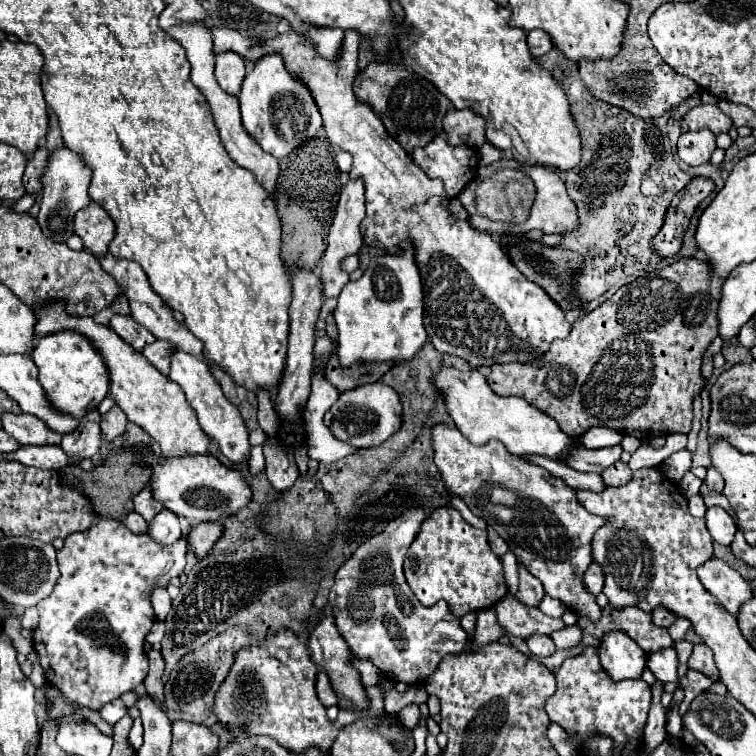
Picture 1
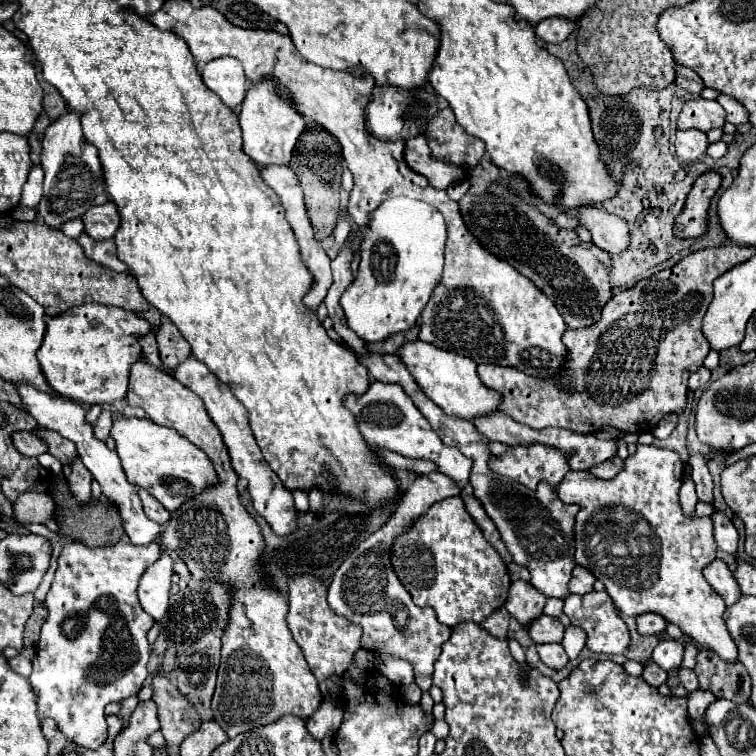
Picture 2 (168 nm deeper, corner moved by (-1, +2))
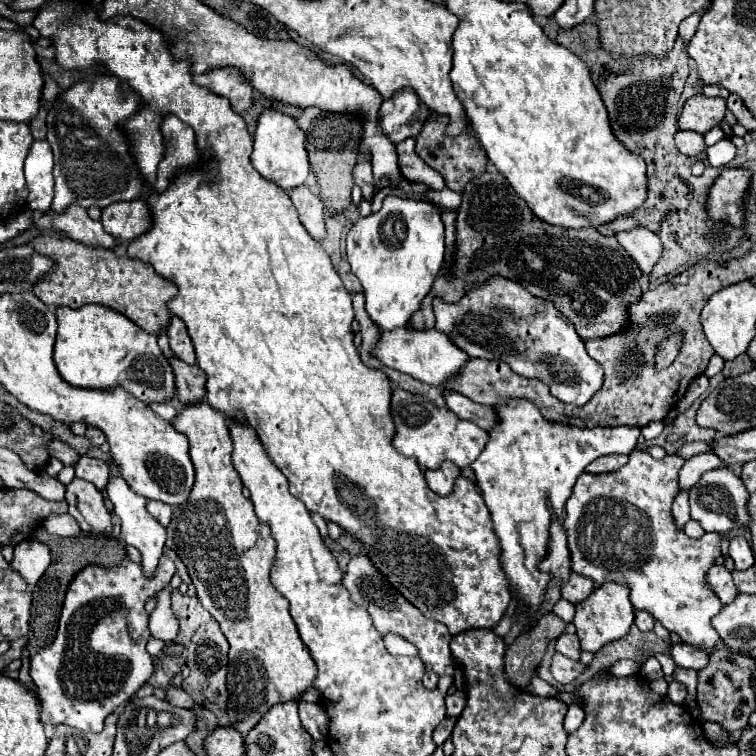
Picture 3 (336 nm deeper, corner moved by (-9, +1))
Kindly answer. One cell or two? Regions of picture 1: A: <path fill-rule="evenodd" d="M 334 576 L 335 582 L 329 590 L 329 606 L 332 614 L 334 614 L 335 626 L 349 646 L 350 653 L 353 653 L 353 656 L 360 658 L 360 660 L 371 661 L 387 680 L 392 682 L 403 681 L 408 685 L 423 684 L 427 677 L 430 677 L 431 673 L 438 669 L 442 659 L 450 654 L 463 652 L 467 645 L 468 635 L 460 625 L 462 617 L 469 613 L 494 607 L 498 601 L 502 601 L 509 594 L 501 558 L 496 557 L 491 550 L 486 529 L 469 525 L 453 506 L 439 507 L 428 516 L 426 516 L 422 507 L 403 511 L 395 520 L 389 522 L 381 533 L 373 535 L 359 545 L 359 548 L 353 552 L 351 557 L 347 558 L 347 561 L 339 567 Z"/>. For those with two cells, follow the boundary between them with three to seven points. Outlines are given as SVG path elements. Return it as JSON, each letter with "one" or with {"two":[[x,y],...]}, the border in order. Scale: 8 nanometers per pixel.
{"A":{"two":[[426,516],[404,555],[404,577],[423,605],[443,599],[459,619]]}}

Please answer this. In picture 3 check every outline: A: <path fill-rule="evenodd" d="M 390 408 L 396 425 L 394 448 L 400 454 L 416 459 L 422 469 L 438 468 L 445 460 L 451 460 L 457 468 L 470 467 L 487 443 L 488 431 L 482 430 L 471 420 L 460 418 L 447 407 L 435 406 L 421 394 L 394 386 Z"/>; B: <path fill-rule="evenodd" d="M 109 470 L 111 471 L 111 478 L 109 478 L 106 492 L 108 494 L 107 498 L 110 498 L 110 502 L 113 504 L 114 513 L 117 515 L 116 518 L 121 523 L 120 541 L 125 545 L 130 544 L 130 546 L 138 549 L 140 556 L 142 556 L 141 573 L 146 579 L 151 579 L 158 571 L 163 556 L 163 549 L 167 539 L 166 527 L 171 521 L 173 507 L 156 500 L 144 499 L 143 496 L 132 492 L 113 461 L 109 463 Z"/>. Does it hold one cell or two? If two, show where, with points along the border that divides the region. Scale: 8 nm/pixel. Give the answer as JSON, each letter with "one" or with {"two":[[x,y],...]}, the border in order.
{"A":"one","B":{"two":[[147,500],[145,503],[147,513],[165,527]]}}

